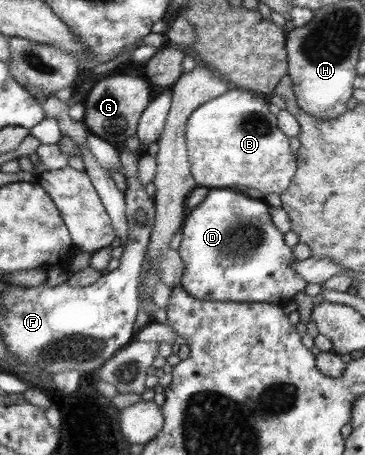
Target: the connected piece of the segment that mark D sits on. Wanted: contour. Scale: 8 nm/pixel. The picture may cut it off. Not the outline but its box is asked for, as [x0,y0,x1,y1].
[177,188,306,305]

